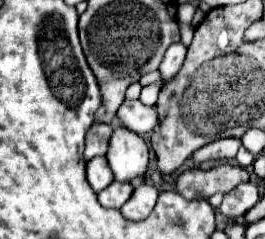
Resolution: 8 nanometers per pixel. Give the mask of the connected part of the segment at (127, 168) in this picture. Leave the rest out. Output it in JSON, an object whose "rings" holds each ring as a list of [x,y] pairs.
{"rings":[[[115,124],[107,160],[115,174],[115,180],[131,182],[147,174],[149,146],[141,136],[135,136],[133,132],[127,132],[121,124]]]}

